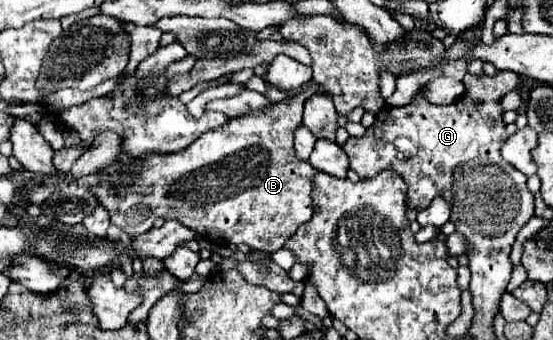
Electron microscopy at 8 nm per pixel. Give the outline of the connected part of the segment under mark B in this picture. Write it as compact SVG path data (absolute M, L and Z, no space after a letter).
M313 84L309 88L303 88L301 92L295 92L289 100L277 102L273 108L265 108L265 112L253 112L249 116L237 116L233 120L227 120L221 128L205 132L201 138L197 138L189 148L185 148L185 152L169 156L153 152L153 156L141 156L141 160L115 158L111 166L101 168L99 172L119 178L131 174L131 178L121 184L95 184L91 186L91 192L109 212L111 224L119 226L131 238L149 232L157 218L171 218L181 220L181 224L193 228L193 232L217 244L247 244L251 250L265 250L271 254L283 248L283 244L295 234L295 230L305 224L313 214L311 188L315 170L309 162L297 160L293 150L293 132L301 126L305 100L321 92L325 90Z

